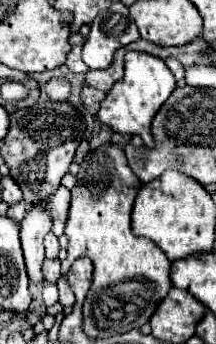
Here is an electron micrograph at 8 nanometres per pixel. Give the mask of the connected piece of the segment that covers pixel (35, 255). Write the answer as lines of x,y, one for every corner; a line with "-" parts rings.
49,197
45,201
39,201
37,205
31,205
25,213
25,219
21,221
21,245
23,245
25,265
27,265
29,279
35,285
43,281
43,273
41,273
41,265
45,261
43,237
53,227
53,217
47,209
47,203

